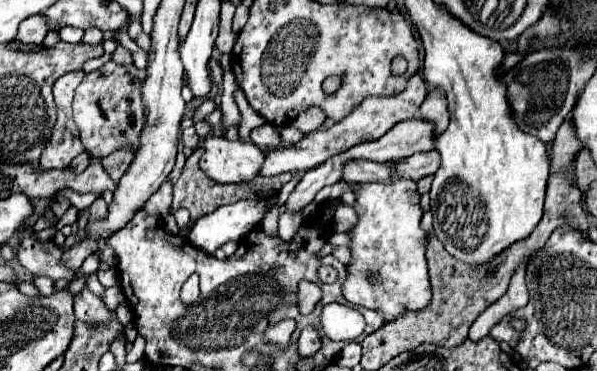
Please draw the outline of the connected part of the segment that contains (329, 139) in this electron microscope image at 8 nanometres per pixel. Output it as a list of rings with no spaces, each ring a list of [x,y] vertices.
[[[414,74],[412,78],[408,78],[404,92],[400,92],[398,96],[370,96],[366,100],[362,100],[342,122],[334,124],[332,128],[320,128],[312,134],[306,134],[298,144],[292,146],[278,146],[266,152],[266,160],[260,168],[260,176],[274,176],[274,174],[282,174],[282,172],[308,172],[314,166],[324,164],[328,158],[350,150],[356,144],[362,142],[372,142],[378,140],[380,136],[384,136],[396,122],[400,120],[408,120],[416,114],[416,110],[420,108],[420,104],[424,102],[428,90],[426,90],[426,82],[422,80],[420,74]]]

